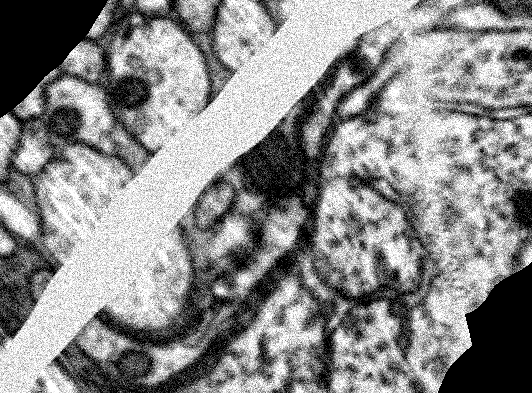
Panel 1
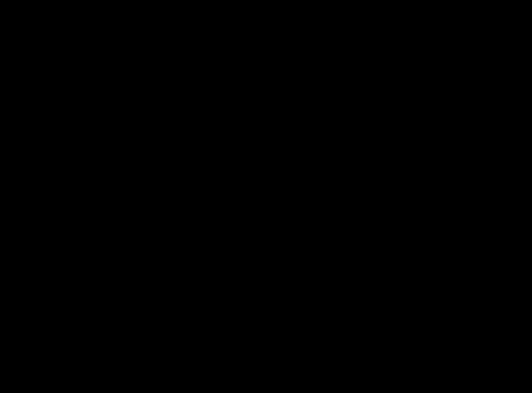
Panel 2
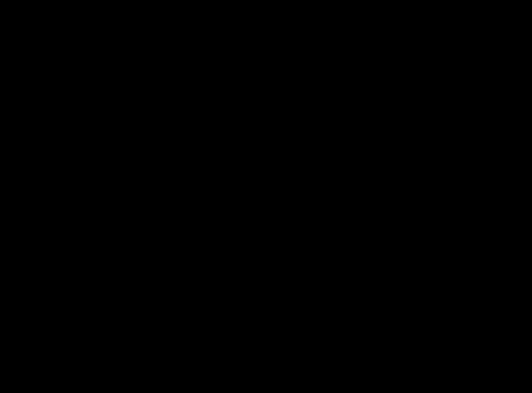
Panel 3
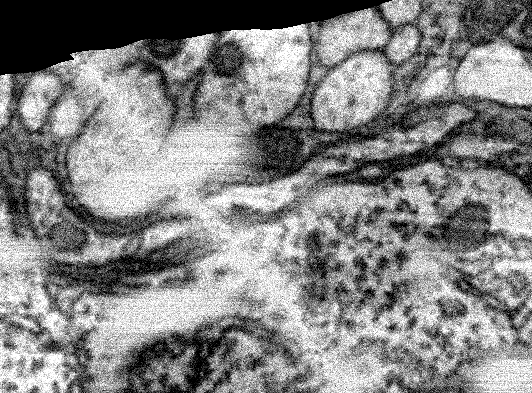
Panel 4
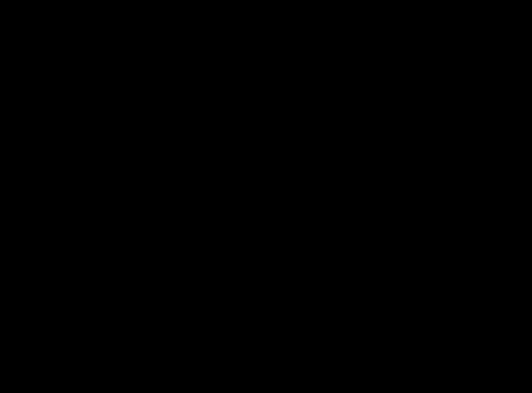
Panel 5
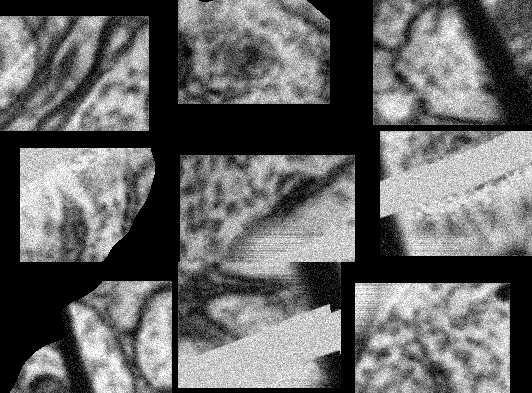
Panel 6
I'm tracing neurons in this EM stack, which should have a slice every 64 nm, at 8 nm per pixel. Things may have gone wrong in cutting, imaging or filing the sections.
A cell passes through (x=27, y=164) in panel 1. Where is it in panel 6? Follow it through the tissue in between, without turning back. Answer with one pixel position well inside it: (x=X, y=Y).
(x=393, y=15)

